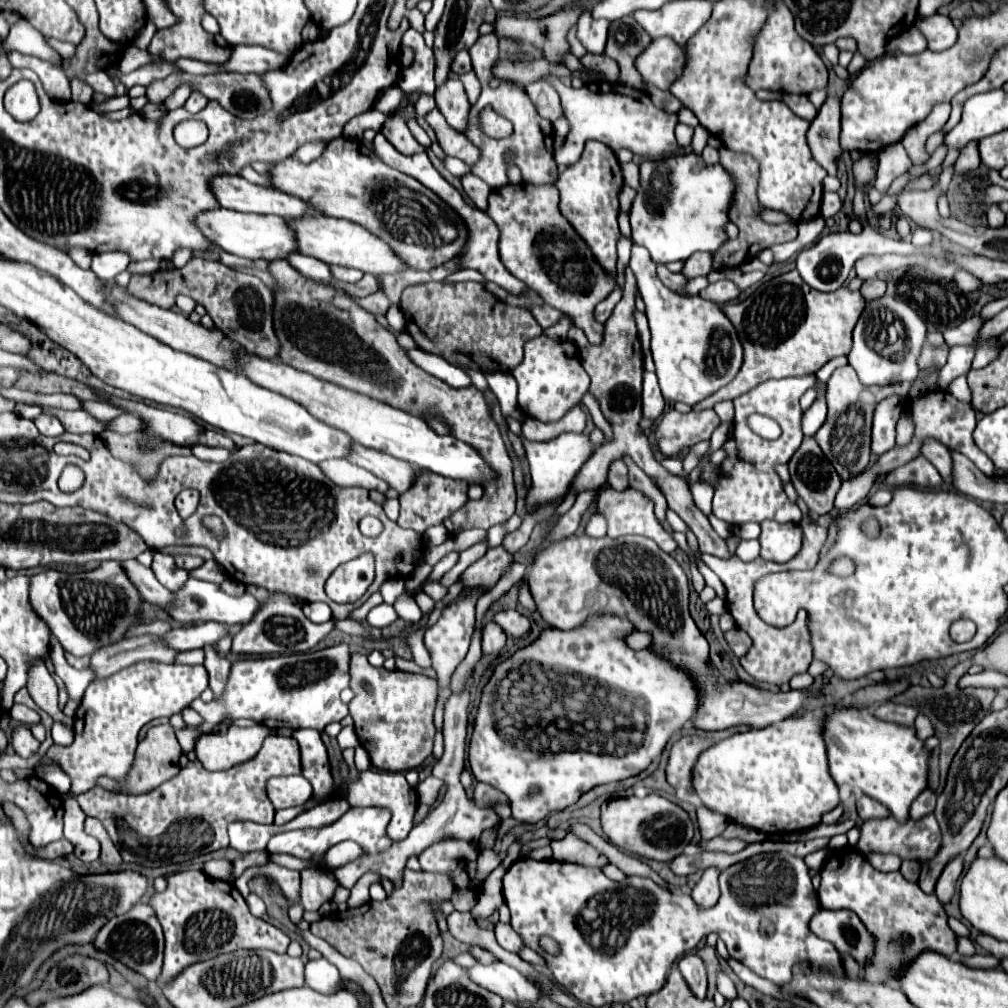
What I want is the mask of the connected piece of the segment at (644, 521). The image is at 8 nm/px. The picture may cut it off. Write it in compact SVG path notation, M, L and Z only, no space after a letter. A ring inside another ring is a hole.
M612 487L604 489L596 501L596 513L602 515L608 523L608 537L620 537L620 535L644 535L656 541L656 545L666 551L672 553L672 537L668 533L664 533L664 529L658 525L656 515L654 515L654 503L652 499L648 499L644 493L636 491L636 489L624 489L624 491L616 491Z

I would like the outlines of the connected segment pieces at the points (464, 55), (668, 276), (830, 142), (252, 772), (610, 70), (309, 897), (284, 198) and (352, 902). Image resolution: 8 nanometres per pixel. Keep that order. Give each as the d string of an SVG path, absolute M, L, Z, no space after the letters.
M462 49L462 53L456 53L456 57L454 57L454 61L452 61L452 71L454 71L454 73L466 73L468 69L472 69L470 55L468 55L468 51Z
M664 265L658 267L658 277L660 277L660 281L662 281L668 289L674 289L674 291L678 291L678 289L686 283L686 277L684 277L682 273L672 273L672 271L668 271Z
M828 97L820 107L816 119L810 123L806 141L814 159L832 177L838 171L838 159L842 153L838 135L840 135L840 101L836 97Z
M268 735L262 749L256 753L256 757L252 757L240 765L234 765L228 771L208 773L200 765L200 761L190 761L170 781L162 783L160 787L156 787L144 795L122 795L122 793L106 791L102 787L94 787L86 793L74 795L74 799L78 801L78 805L82 807L82 811L88 817L96 817L104 825L112 843L118 847L126 867L154 869L154 867L182 863L182 861L194 859L198 855L206 855L216 849L228 847L228 825L234 821L253 821L254 823L264 823L264 825L274 823L274 807L272 807L270 799L266 797L264 785L270 777L298 775L300 771L302 771L302 767L300 767L298 741L294 737Z
M586 53L584 57L580 57L580 63L592 71L602 71L606 75L608 81L614 81L616 83L616 75L618 75L618 65L614 65L610 61L610 57L606 55L592 55L592 53Z
M302 871L302 905L306 911L316 911L322 903L330 901L334 895L334 889L338 887L338 881L332 873L326 871Z
M218 175L212 177L212 195L216 197L216 201L220 201L220 207L224 209L234 209L234 211L242 211L242 213L260 213L260 215L280 215L284 219L292 219L292 217L302 217L302 215L314 215L316 211L312 207L308 207L304 201L286 195L274 187L262 187L262 185L254 185L246 179L242 179L240 175Z
M364 875L354 887L352 887L352 895L348 899L348 907L360 907L364 903L370 901L370 895L368 895L368 887L372 883L380 883L380 877L378 875Z

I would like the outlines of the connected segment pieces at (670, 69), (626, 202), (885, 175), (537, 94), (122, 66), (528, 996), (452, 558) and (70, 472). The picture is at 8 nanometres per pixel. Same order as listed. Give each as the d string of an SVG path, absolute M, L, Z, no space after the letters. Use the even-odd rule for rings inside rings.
M660 37L636 59L636 69L648 85L668 91L672 81L684 71L684 61L684 45L676 45L670 37Z
M624 185L624 189L620 191L620 197L618 197L618 201L620 201L620 209L622 209L622 211L628 211L628 209L630 209L634 195L636 195L636 191L634 191L632 187Z
M900 143L888 145L888 149L882 149L878 153L878 157L880 157L880 165L878 165L874 189L878 189L880 193L886 193L890 183L896 177L900 177L902 173L906 173L912 167L912 163L910 163L910 159Z
M536 81L532 85L526 87L528 97L532 99L534 107L538 109L540 117L548 119L550 123L554 123L556 119L562 117L562 105L560 105L560 97L556 95L556 91L544 83L544 81Z
M134 45L126 47L126 50L124 50L124 55L122 55L122 60L118 64L120 73L130 73L130 71L138 69L140 65L150 63L150 61L146 61L146 59L148 59L148 55L146 55L146 53L148 53L146 49L142 51L142 49L134 47Z
M504 963L496 965L474 965L468 969L470 981L500 995L504 1001L536 1001L540 997L538 989L514 967Z
M456 552L449 553L440 562L438 562L434 567L429 576L431 580L440 579L444 573L447 573L458 561L459 554Z
M66 465L60 479L58 479L58 487L64 493L72 493L76 489L80 489L84 485L84 471L76 465Z

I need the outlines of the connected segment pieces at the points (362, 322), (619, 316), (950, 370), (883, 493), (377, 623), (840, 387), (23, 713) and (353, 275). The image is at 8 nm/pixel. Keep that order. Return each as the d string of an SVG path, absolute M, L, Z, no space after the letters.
M270 261L268 271L276 281L274 291L274 329L280 341L278 359L292 365L294 369L306 371L318 379L336 383L350 391L368 395L392 407L404 409L412 415L426 417L440 415L452 425L452 435L472 445L486 461L500 473L496 485L484 485L484 495L478 501L468 501L464 509L458 509L448 517L448 533L462 529L490 529L492 525L504 523L514 515L516 491L512 479L512 461L504 449L496 421L488 415L488 401L482 391L474 385L470 387L450 387L438 377L422 371L412 363L406 349L396 341L396 335L384 329L372 313L362 309L350 295L336 289L332 283L314 285L314 281L304 281L288 261Z
M626 267L624 271L624 295L620 299L620 303L614 307L614 313L610 315L610 319L606 321L606 331L604 331L604 341L598 347L588 345L584 349L584 369L590 375L590 393L596 397L596 401L600 403L600 411L604 413L604 417L612 423L614 429L614 441L612 443L604 443L596 449L596 453L592 453L592 459L588 459L584 463L584 469L580 469L580 473L574 477L568 493L582 493L588 489L600 489L606 479L608 479L608 465L614 459L620 459L624 455L630 455L634 459L634 463L656 483L656 487L664 493L668 507L672 511L676 511L682 521L694 531L694 535L698 537L700 543L700 553L710 553L716 555L720 559L728 559L728 547L726 541L722 537L718 537L712 529L712 525L708 523L708 517L696 507L692 499L692 495L688 484L683 479L674 479L672 473L668 473L652 455L652 449L648 445L646 435L640 431L638 423L642 419L642 373L644 373L644 355L642 355L642 345L638 339L638 329L636 329L636 321L634 321L634 303L636 303L636 295L638 295L638 285L636 285L636 277L632 273L630 267Z
M950 347L950 353L948 353L948 361L946 365L940 369L938 373L938 381L934 383L934 387L930 391L948 391L948 385L960 377L960 375L966 375L970 371L970 365L972 365L972 359L974 359L974 351L970 347Z
M882 487L882 489L878 489L878 491L868 499L868 503L874 505L874 507L880 507L880 505L888 505L890 499L892 499L892 491L886 489L886 487Z
M382 603L382 605L378 605L378 607L374 607L370 613L368 613L368 623L372 625L372 627L386 627L386 625L390 625L390 623L394 623L396 619L398 619L398 613L396 613L396 609L392 607L392 605L388 605L388 603Z
M846 365L846 367L836 369L826 385L828 385L828 391L826 391L828 419L818 429L814 439L824 451L824 455L830 459L830 463L836 467L840 477L848 479L852 475L858 475L870 461L870 427L872 427L872 415L874 415L876 405L884 397L890 397L894 393L906 397L910 383L888 385L888 387L864 387L858 381L856 371L850 365Z
M14 703L14 707L10 709L10 717L16 719L16 721L20 721L20 723L24 723L24 725L40 723L40 715L34 709L30 709L26 705L18 705L18 703Z
M332 265L332 277L338 281L346 281L346 283L356 283L362 279L362 273L356 269L348 269L348 267L336 267Z

